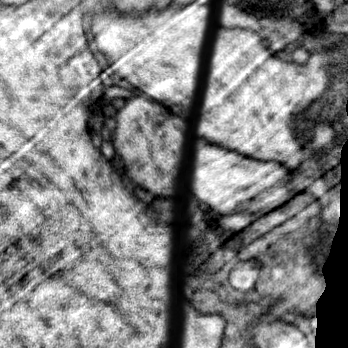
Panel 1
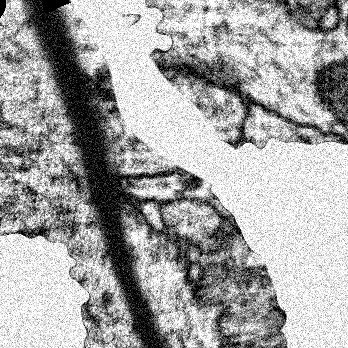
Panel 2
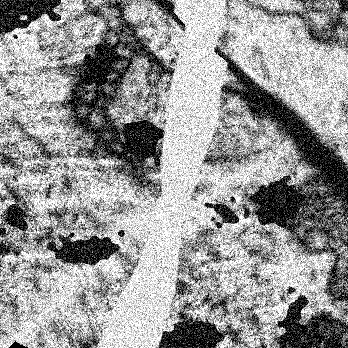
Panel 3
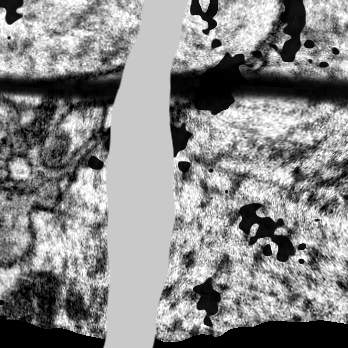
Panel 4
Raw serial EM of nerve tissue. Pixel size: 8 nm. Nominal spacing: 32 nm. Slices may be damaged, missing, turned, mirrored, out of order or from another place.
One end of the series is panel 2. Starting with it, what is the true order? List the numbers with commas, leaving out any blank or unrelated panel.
2, 4, 1, 3

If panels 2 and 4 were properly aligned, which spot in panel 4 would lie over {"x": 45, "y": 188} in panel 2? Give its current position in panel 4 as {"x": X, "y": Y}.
{"x": 347, "y": 150}

